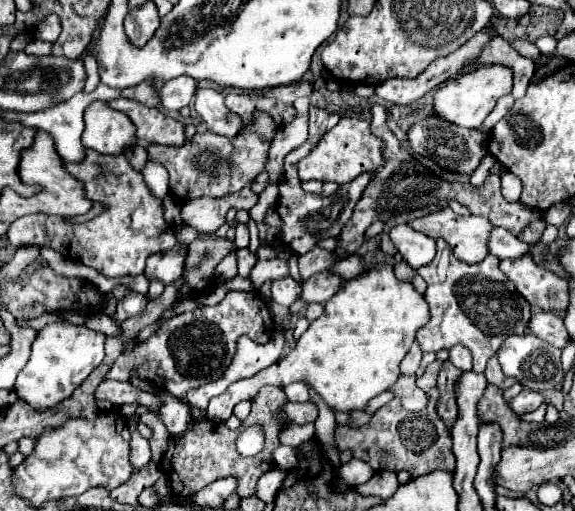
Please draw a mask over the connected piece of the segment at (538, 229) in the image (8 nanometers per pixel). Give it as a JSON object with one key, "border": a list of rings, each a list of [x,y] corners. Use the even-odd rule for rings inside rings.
{"border":[[[535,220],[529,228],[525,228],[525,230],[523,230],[525,234],[521,234],[519,238],[521,238],[521,240],[525,240],[525,242],[529,242],[529,244],[535,244],[535,242],[543,236],[545,226],[547,226],[547,224],[545,224],[543,220]]]}

